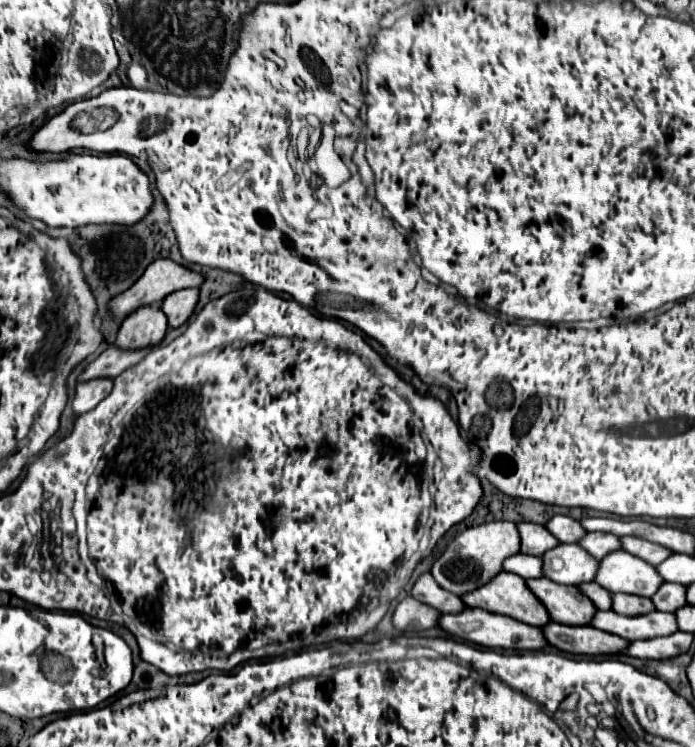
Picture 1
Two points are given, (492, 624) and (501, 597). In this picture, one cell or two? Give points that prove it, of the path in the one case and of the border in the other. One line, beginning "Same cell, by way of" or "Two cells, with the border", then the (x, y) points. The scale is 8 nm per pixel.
Two cells, with the border (466, 607), (479, 608), (489, 613), (506, 615), (521, 621), (521, 623), (542, 628)

